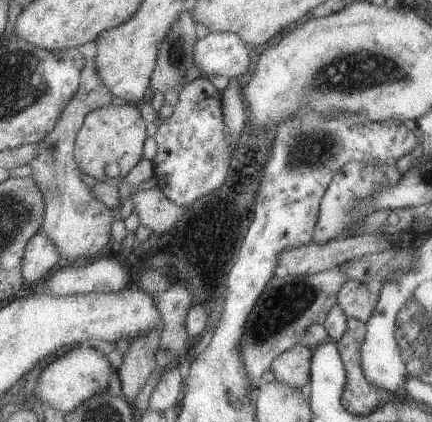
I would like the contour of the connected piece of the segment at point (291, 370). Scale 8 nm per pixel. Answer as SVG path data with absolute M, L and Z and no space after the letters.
M296 344L283 351L270 363L270 371L278 383L302 389L309 381L311 348Z

